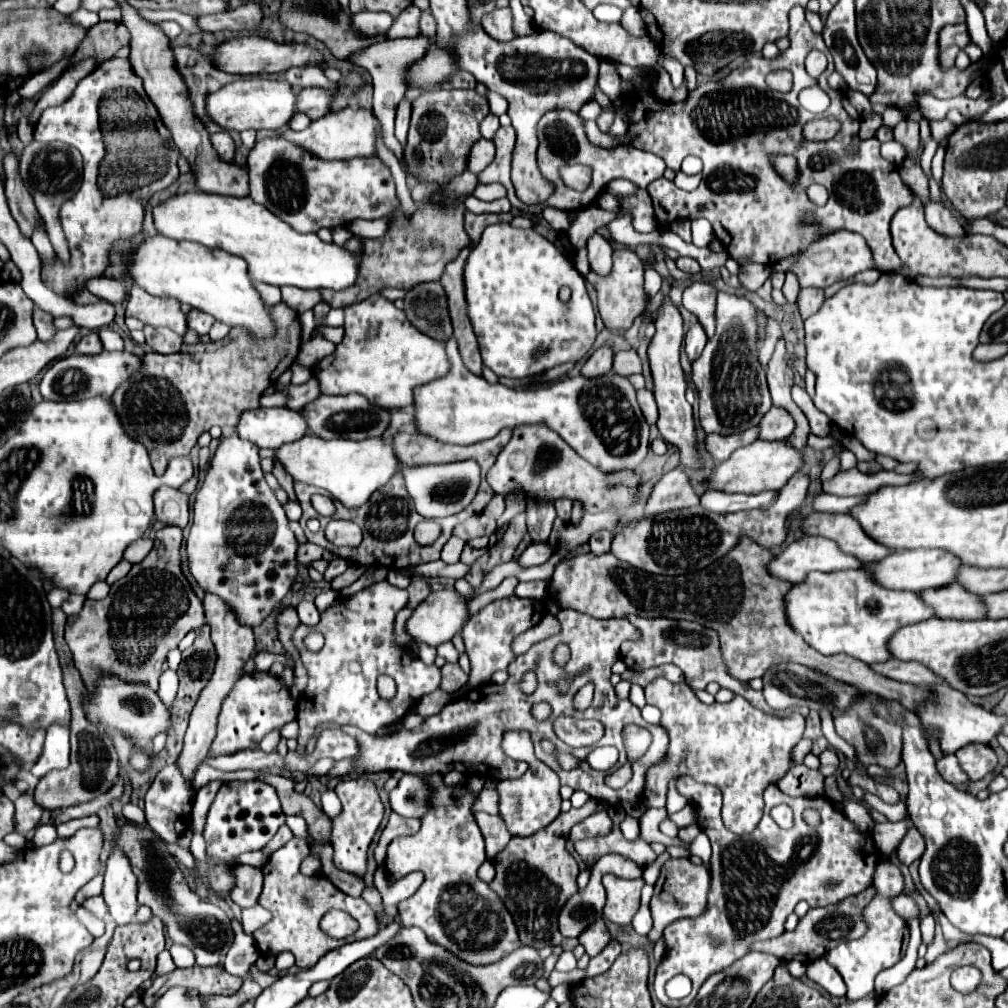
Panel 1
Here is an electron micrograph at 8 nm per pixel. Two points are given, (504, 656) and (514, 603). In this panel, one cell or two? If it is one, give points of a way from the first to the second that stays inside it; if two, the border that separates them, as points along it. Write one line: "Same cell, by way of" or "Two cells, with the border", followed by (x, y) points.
Same cell, by way of (496, 646), (512, 616)

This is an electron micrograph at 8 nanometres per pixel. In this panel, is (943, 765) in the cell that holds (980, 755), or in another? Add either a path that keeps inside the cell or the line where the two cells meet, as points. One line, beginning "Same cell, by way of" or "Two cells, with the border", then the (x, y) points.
Two cells, with the border (956, 753), (956, 756), (959, 759), (959, 764), (961, 765), (961, 768), (963, 768), (963, 770), (969, 775), (970, 781)

